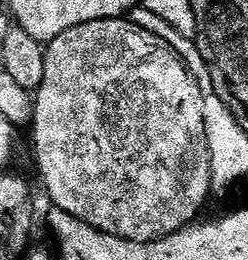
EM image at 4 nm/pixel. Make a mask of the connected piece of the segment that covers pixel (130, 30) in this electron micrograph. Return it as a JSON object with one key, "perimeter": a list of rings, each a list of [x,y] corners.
{"perimeter":[[[126,16],[97,19],[93,23],[81,23],[77,27],[69,27],[69,31],[61,31],[61,35],[57,35],[57,39],[46,42],[44,67],[44,79],[41,81],[39,89],[36,89],[33,93],[35,119],[29,126],[29,132],[31,132],[31,141],[35,144],[35,165],[39,168],[39,177],[43,180],[43,189],[47,192],[48,199],[52,201],[50,204],[54,208],[65,211],[77,219],[81,219],[81,223],[89,223],[89,227],[93,227],[97,231],[108,233],[114,237],[120,237],[126,241],[159,241],[162,237],[179,233],[182,229],[192,224],[198,218],[195,216],[202,211],[203,204],[207,201],[207,196],[212,196],[213,193],[211,187],[211,156],[209,155],[207,132],[205,131],[205,103],[203,102],[203,92],[197,83],[197,79],[193,79],[193,75],[184,67],[183,60],[169,47],[169,43],[165,43],[165,39],[157,39],[157,35],[152,35],[149,31],[137,27]]]}

